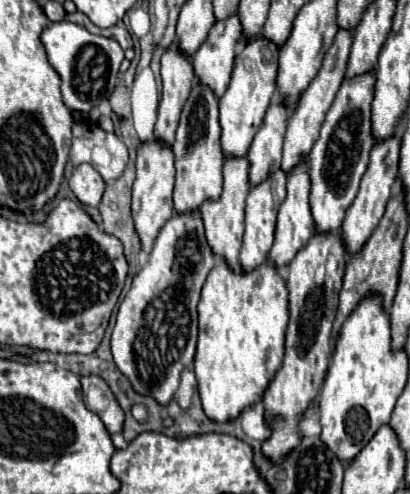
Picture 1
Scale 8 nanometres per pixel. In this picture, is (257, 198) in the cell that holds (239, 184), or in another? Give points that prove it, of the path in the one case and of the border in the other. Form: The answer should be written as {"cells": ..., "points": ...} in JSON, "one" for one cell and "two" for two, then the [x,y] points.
{"cells":"two","points":[[241,268],[239,256],[240,249],[242,248],[242,239],[244,236],[244,213],[247,194],[251,187]]}

